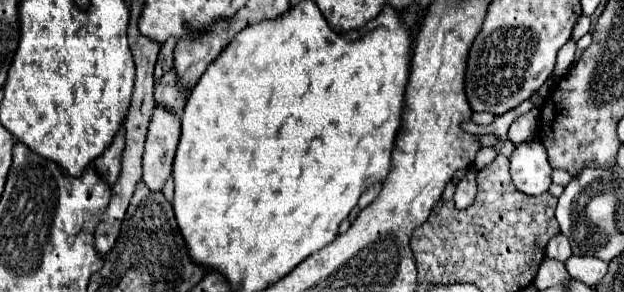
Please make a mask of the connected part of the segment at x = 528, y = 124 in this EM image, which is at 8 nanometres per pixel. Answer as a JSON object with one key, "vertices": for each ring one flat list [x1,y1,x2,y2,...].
{"vertices":[[531,109,531,111,519,115,519,117,511,123,511,127,509,127,509,137,511,137,511,141,513,141,513,143,523,143,523,141,533,133,533,129,537,127,539,117,541,117,539,109]]}

